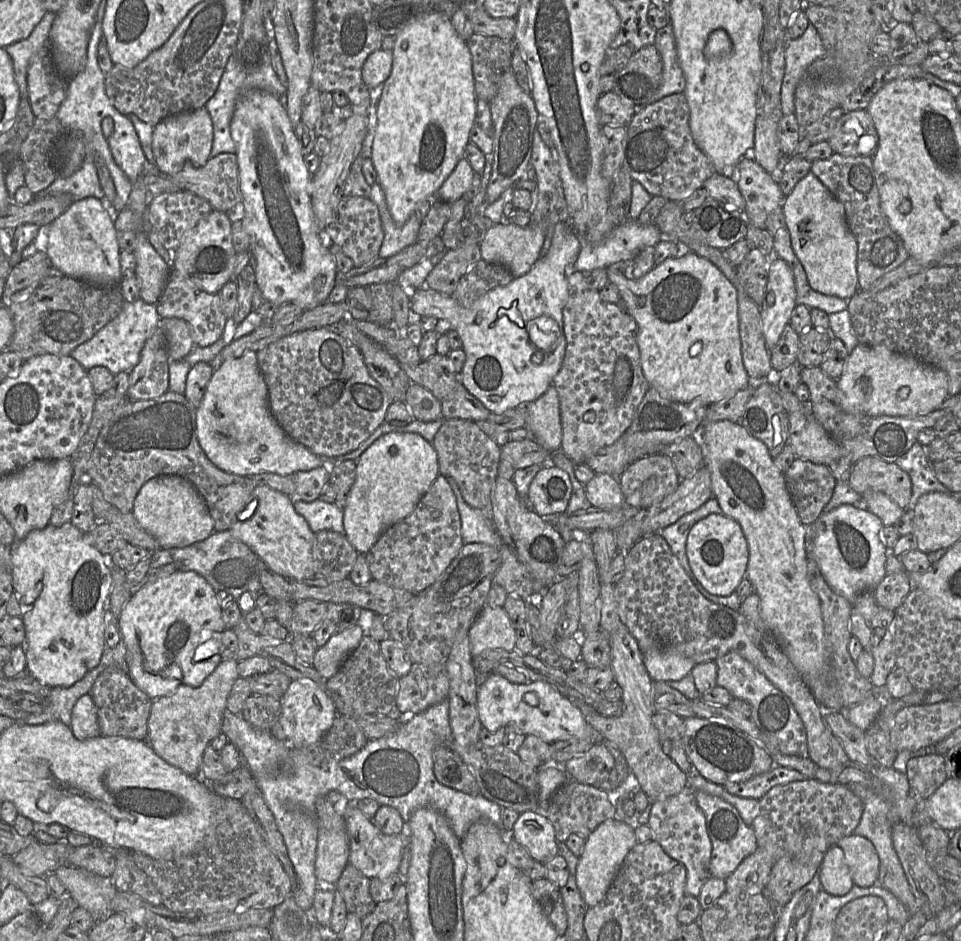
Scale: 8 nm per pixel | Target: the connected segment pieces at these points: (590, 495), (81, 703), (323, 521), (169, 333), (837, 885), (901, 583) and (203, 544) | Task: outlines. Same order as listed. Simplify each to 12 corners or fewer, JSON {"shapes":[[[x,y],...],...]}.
{"shapes":[[[596,473],[584,486],[587,501],[619,509],[625,496],[619,478]],[[89,693],[74,704],[70,729],[78,740],[101,735]],[[316,499],[293,507],[315,534],[345,534],[344,509]],[[160,319],[169,362],[184,360],[195,347],[189,325]],[[830,847],[819,868],[823,891],[844,896],[853,881],[844,852]],[[906,570],[886,574],[872,591],[895,612],[911,591]],[[229,530],[150,552],[151,569],[194,571],[236,600],[267,565]]]}

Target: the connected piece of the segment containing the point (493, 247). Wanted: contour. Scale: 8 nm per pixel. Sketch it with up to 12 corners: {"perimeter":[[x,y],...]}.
{"perimeter":[[547,221],[495,224],[481,258],[525,275],[540,258]]}

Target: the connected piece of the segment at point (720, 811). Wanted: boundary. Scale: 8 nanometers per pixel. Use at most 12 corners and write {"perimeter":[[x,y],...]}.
{"perimeter":[[697,791],[712,845],[710,876],[726,880],[757,850],[732,805]]}

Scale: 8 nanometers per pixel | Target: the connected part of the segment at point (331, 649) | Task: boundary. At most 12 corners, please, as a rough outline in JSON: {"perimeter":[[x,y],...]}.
{"perimeter":[[357,624],[317,649],[312,667],[326,680],[358,647]]}

